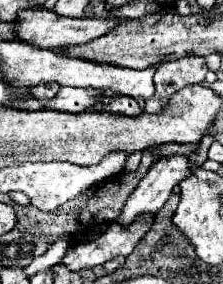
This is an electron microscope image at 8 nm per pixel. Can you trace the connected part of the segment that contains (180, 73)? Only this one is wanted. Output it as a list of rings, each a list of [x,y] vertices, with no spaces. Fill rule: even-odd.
[[[183,57],[177,61],[161,61],[155,71],[155,95],[145,103],[145,113],[153,115],[167,107],[169,99],[183,87],[201,83],[207,73],[203,57]]]

